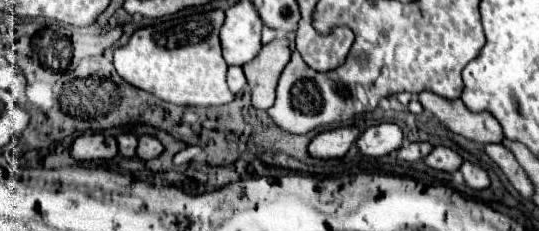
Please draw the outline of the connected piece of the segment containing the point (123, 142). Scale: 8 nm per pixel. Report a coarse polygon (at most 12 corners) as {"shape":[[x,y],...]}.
{"shape":[[122,133],[118,151],[124,157],[136,155],[138,137],[134,133]]}

